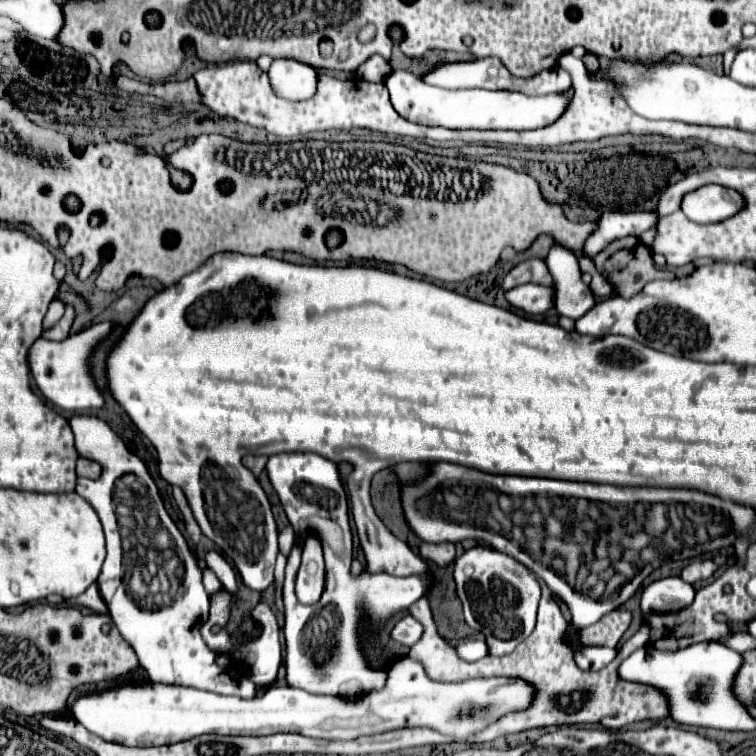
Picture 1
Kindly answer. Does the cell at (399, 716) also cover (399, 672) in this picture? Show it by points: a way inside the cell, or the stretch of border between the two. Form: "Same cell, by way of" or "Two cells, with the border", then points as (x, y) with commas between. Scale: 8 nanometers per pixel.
Same cell, by way of (394, 695)

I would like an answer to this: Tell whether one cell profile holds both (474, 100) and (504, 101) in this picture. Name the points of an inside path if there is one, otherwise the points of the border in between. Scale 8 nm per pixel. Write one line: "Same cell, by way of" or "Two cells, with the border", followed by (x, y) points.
Same cell, by way of (489, 102)

